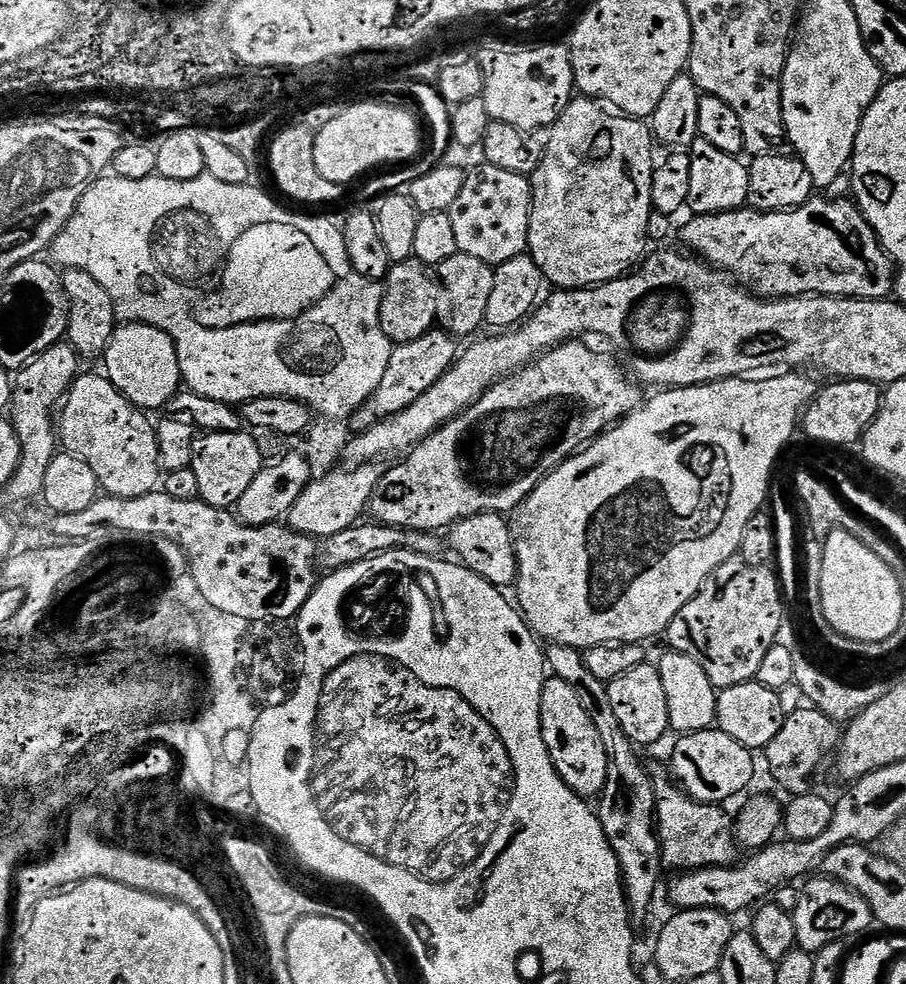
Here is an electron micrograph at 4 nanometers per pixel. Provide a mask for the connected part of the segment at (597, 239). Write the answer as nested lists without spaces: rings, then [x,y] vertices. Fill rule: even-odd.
[[[573,98],[562,115],[556,119],[556,123],[552,125],[548,134],[546,154],[530,177],[532,213],[530,214],[530,226],[528,227],[527,255],[531,256],[549,285],[556,284],[552,286],[560,290],[595,288],[598,284],[605,284],[611,280],[618,280],[622,276],[629,275],[645,259],[646,253],[650,248],[648,223],[650,222],[650,214],[654,210],[652,207],[652,170],[654,167],[652,144],[654,145],[654,137],[651,127],[643,119],[617,114],[595,99]]]

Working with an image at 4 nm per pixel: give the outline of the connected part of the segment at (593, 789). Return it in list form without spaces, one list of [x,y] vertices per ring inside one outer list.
[[[552,676],[545,679],[540,703],[540,725],[542,738],[546,742],[546,750],[554,762],[554,770],[574,790],[574,794],[585,798],[599,797],[606,786],[608,777],[608,755],[606,746],[602,746],[602,738],[598,734],[598,726],[590,722],[590,714],[580,705],[578,694],[562,682],[562,678]]]

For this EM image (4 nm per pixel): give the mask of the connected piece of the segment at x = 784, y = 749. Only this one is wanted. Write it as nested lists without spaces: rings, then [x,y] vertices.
[[[803,707],[796,708],[793,712],[791,709],[785,715],[782,730],[778,730],[778,734],[774,734],[774,738],[762,752],[762,760],[764,756],[765,762],[768,763],[769,774],[776,779],[778,787],[788,791],[789,797],[805,796],[809,792],[813,787],[812,779],[815,778],[820,763],[828,755],[829,759],[839,749],[842,739],[842,732],[837,721],[831,720],[816,707]]]

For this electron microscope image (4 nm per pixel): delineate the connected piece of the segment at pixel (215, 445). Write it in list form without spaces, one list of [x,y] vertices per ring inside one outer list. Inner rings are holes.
[[[248,430],[238,432],[209,432],[197,435],[194,442],[192,469],[198,477],[200,499],[215,508],[235,509],[242,494],[246,494],[250,482],[258,478],[260,469],[266,463],[266,457],[260,453],[260,444]]]

